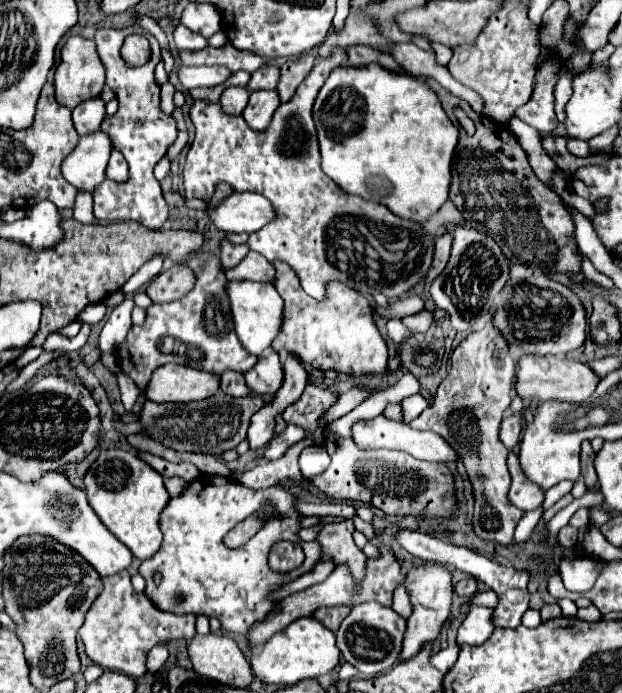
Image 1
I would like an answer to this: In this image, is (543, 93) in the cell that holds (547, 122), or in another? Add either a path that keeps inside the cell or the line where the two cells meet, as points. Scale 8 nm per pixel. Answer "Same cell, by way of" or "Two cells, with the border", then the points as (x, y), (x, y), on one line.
Same cell, by way of (544, 108)

